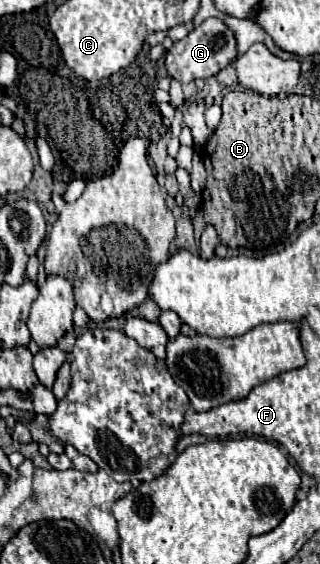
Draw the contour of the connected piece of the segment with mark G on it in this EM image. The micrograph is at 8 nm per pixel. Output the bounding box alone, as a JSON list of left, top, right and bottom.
[166,19,236,83]

